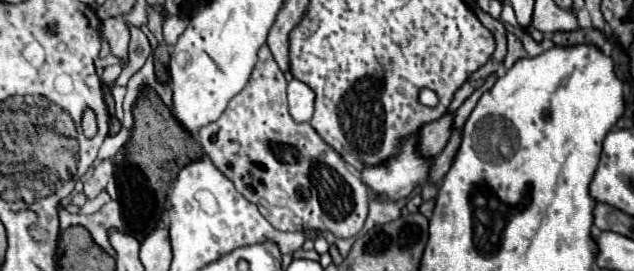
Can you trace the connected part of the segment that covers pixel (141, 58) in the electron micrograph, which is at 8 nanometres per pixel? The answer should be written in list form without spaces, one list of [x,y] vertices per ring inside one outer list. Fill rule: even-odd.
[[[129,26],[129,30],[131,30],[131,42],[129,42],[127,66],[123,68],[121,76],[115,80],[115,84],[119,84],[119,86],[125,86],[131,80],[131,76],[137,70],[141,70],[141,66],[145,64],[145,60],[153,54],[153,46],[149,44],[147,36],[139,28],[135,28],[135,26]]]

